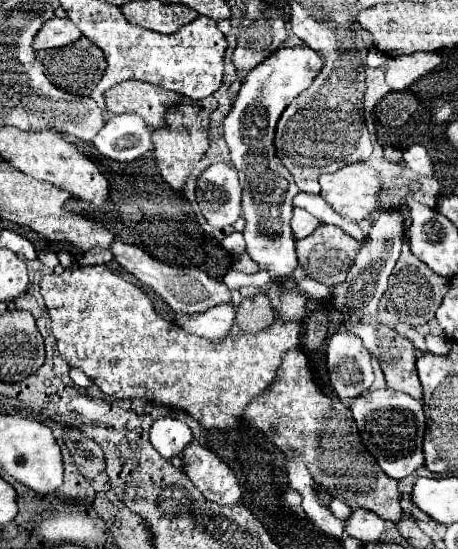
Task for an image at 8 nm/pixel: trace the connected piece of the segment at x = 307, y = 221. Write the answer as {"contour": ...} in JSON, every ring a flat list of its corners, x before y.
{"contour":[[295,208,295,210,293,210,291,228,293,228,293,234,295,234,297,240,309,236,313,230,317,230,319,224,321,224,321,220,315,218,313,214,309,214,307,210,303,210,303,208]]}

